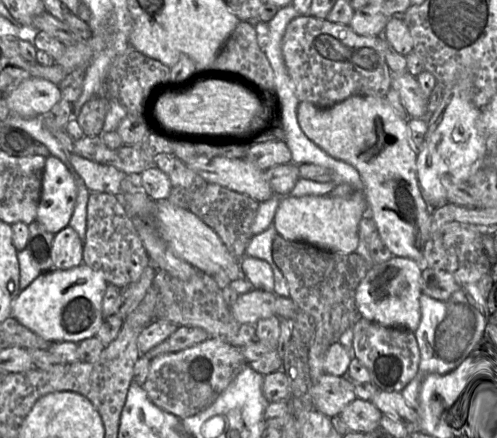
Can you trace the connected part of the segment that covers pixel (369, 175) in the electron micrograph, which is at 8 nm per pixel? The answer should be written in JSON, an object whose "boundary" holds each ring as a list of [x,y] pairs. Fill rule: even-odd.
{"boundary":[[[352,96],[328,108],[300,102],[298,122],[305,135],[331,157],[352,165],[363,182],[368,205],[365,218],[372,216],[381,240],[394,256],[423,263],[423,247],[430,240],[431,209],[425,201],[416,174],[417,149],[409,140],[407,119],[399,117],[385,97]]]}

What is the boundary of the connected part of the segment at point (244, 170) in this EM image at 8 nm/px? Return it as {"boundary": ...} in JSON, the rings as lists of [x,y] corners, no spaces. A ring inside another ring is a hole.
{"boundary":[[[197,154],[194,160],[186,164],[208,184],[218,184],[245,194],[259,203],[269,200],[274,195],[265,171],[258,169],[245,159],[206,157]]]}

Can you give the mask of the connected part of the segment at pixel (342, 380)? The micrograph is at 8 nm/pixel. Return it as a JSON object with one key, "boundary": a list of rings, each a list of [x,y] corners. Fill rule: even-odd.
{"boundary":[[[323,374],[317,382],[312,383],[311,396],[313,408],[329,418],[339,415],[346,405],[357,398],[353,383],[347,376],[330,374]]]}

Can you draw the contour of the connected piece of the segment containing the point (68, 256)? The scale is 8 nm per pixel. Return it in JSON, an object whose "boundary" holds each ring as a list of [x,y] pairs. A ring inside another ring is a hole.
{"boundary":[[[67,226],[53,240],[53,268],[67,270],[83,263],[83,242],[77,232]]]}

